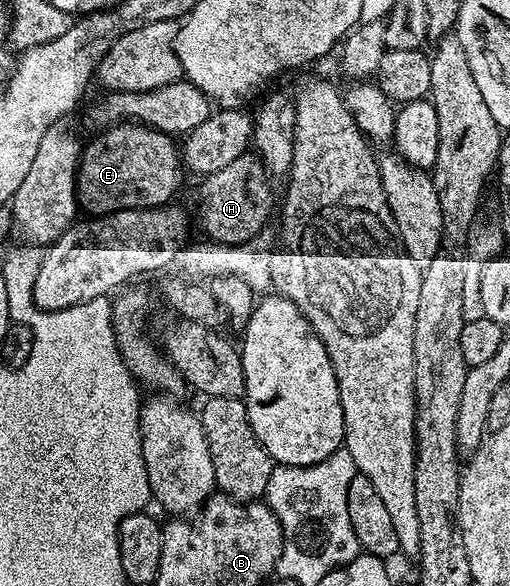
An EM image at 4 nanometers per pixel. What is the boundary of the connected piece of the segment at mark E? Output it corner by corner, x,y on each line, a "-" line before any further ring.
119,122
99,131
91,144
82,149
82,159
78,162
78,202
87,213
101,217
107,213
133,208
158,208
171,203
170,195
178,188
178,179
184,176
180,167
180,148
175,137
169,132
161,132
146,124

